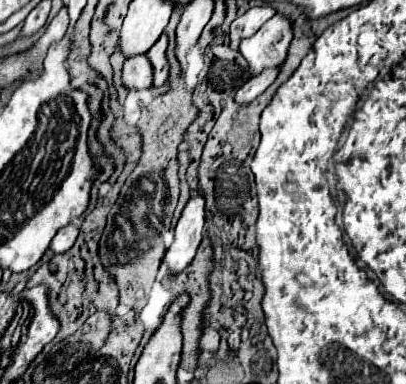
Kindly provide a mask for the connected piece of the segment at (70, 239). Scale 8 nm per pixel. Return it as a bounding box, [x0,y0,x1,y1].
[51,225,79,253]

